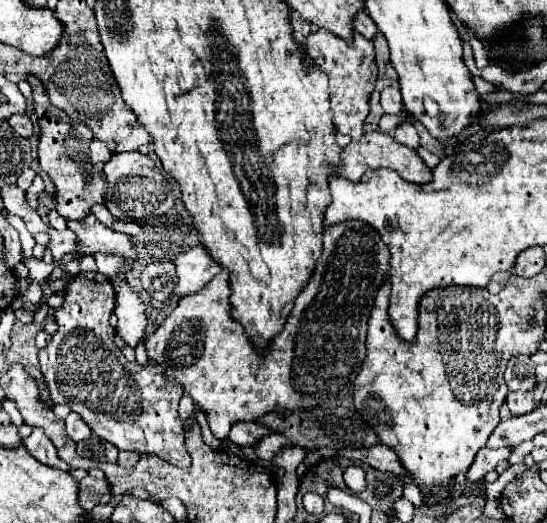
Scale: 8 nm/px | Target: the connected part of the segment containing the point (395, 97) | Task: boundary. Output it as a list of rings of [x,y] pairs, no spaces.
[[[386,87],[382,91],[380,103],[382,103],[384,111],[390,113],[390,115],[400,115],[402,113],[402,97],[400,97],[398,87]]]

